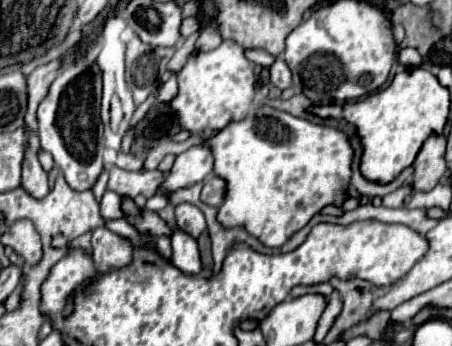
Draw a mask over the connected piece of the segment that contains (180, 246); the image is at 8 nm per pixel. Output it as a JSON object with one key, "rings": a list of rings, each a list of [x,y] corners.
{"rings":[[[176,231],[172,235],[172,259],[170,263],[180,269],[186,275],[200,275],[202,265],[200,265],[200,253],[196,239],[190,237],[184,231]]]}

